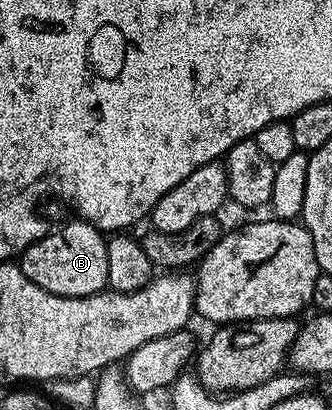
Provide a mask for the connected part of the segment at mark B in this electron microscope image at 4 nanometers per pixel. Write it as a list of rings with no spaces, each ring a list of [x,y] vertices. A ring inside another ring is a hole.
[[[73,218],[70,224],[62,228],[46,231],[42,240],[37,240],[27,251],[19,257],[19,267],[35,286],[47,290],[51,294],[60,296],[94,296],[96,292],[106,291],[109,279],[107,278],[107,250],[109,245],[100,228],[80,218]]]

